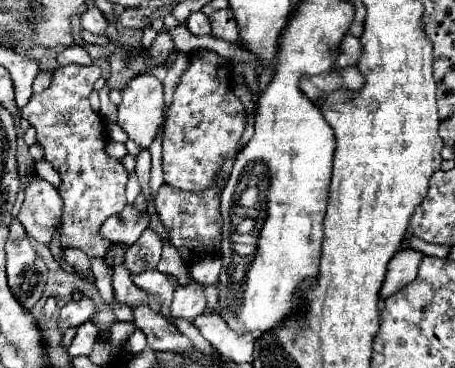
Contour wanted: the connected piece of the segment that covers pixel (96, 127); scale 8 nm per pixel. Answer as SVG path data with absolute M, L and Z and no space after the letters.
M96 64L60 66L54 70L50 86L44 92L34 94L22 108L22 118L36 128L38 144L44 148L46 160L62 178L62 184L58 188L64 200L60 238L62 246L80 248L90 258L102 258L112 244L110 240L100 238L98 228L108 216L122 212L126 206L124 190L128 182L128 174L122 162L106 156L106 124L102 124L102 118L94 114L88 104L88 94L94 90L94 82L98 78L100 68Z

